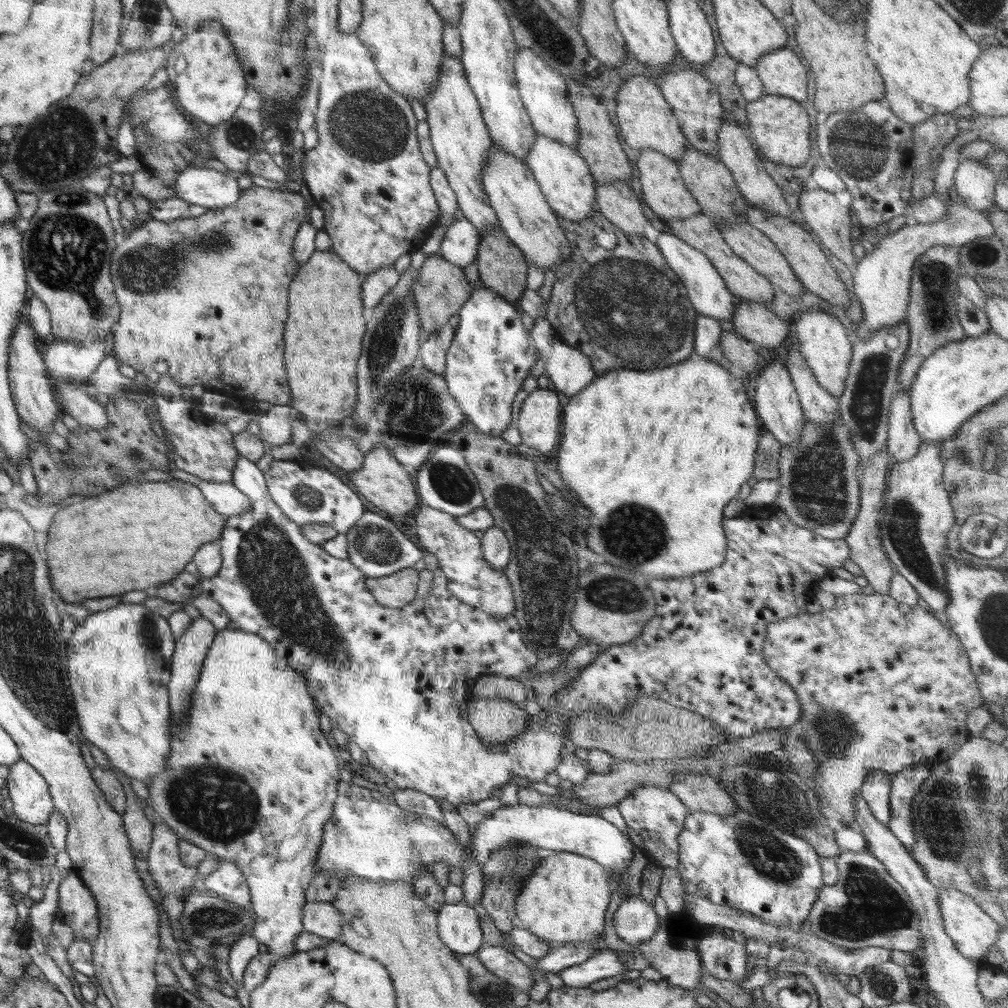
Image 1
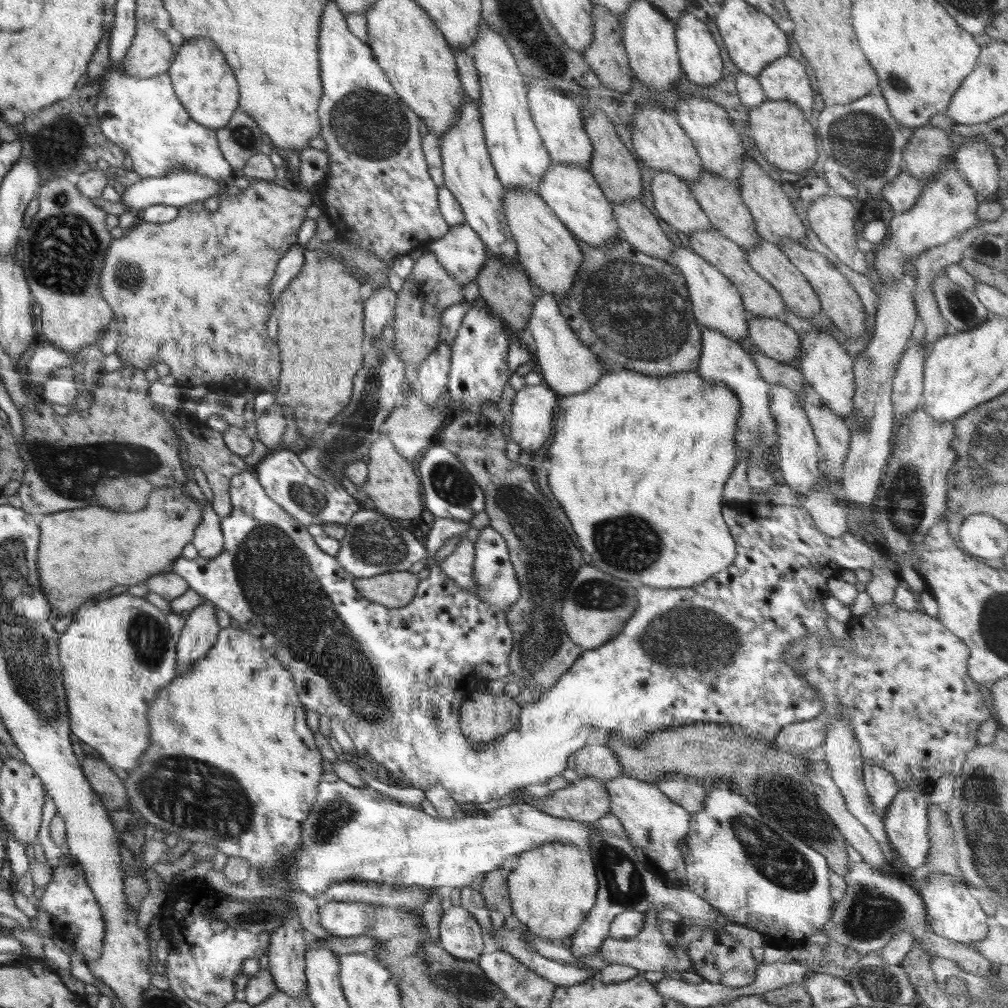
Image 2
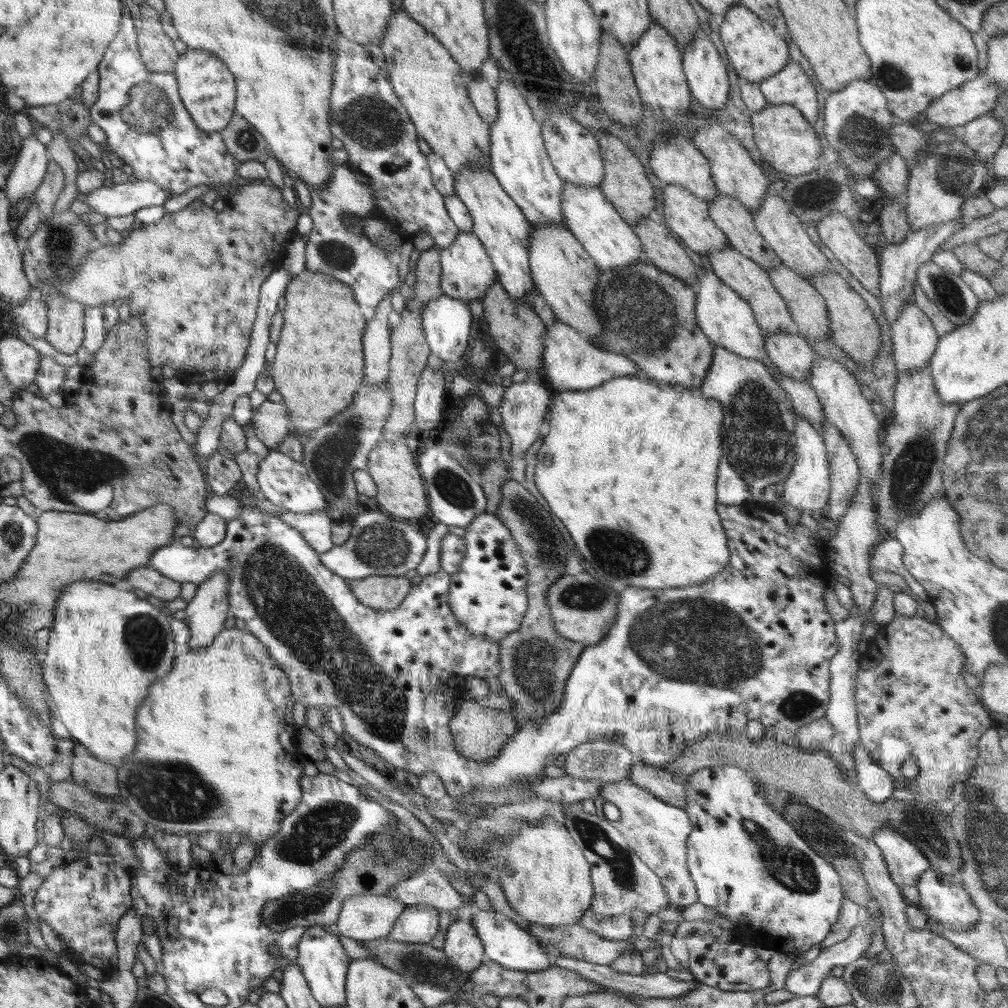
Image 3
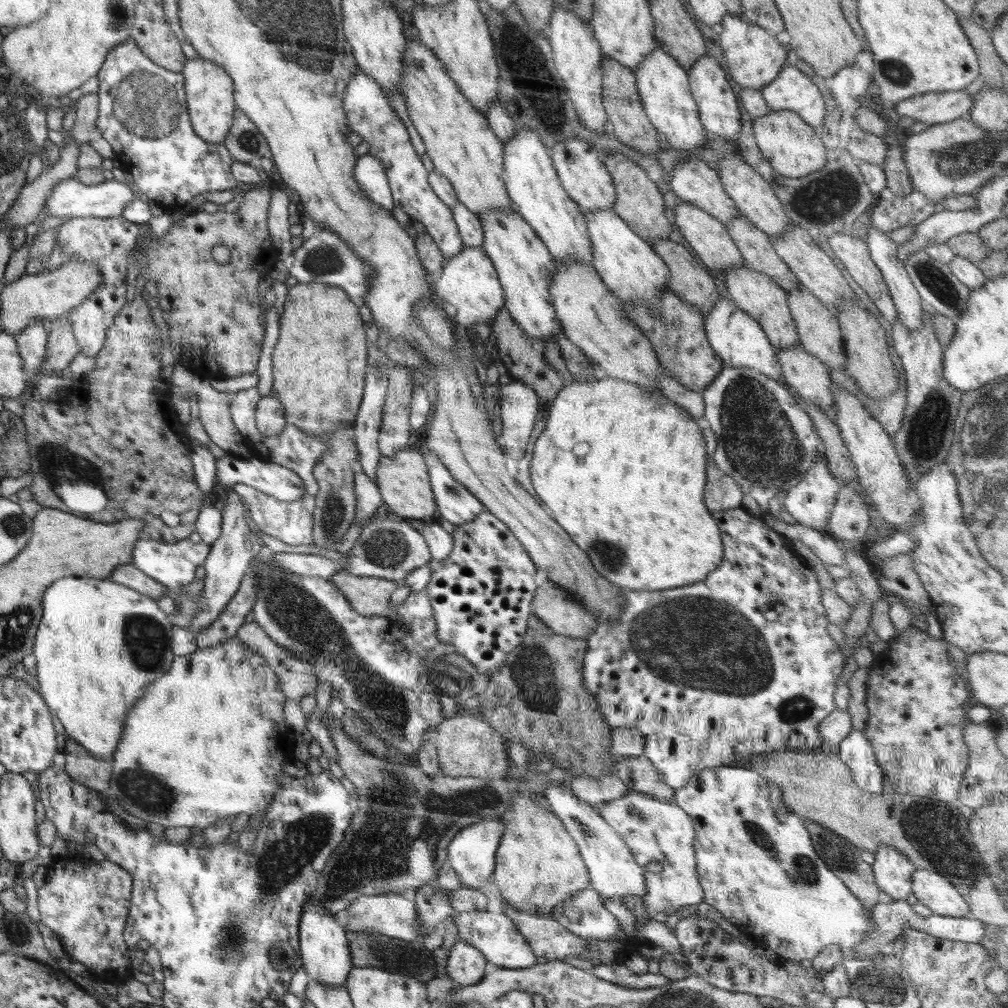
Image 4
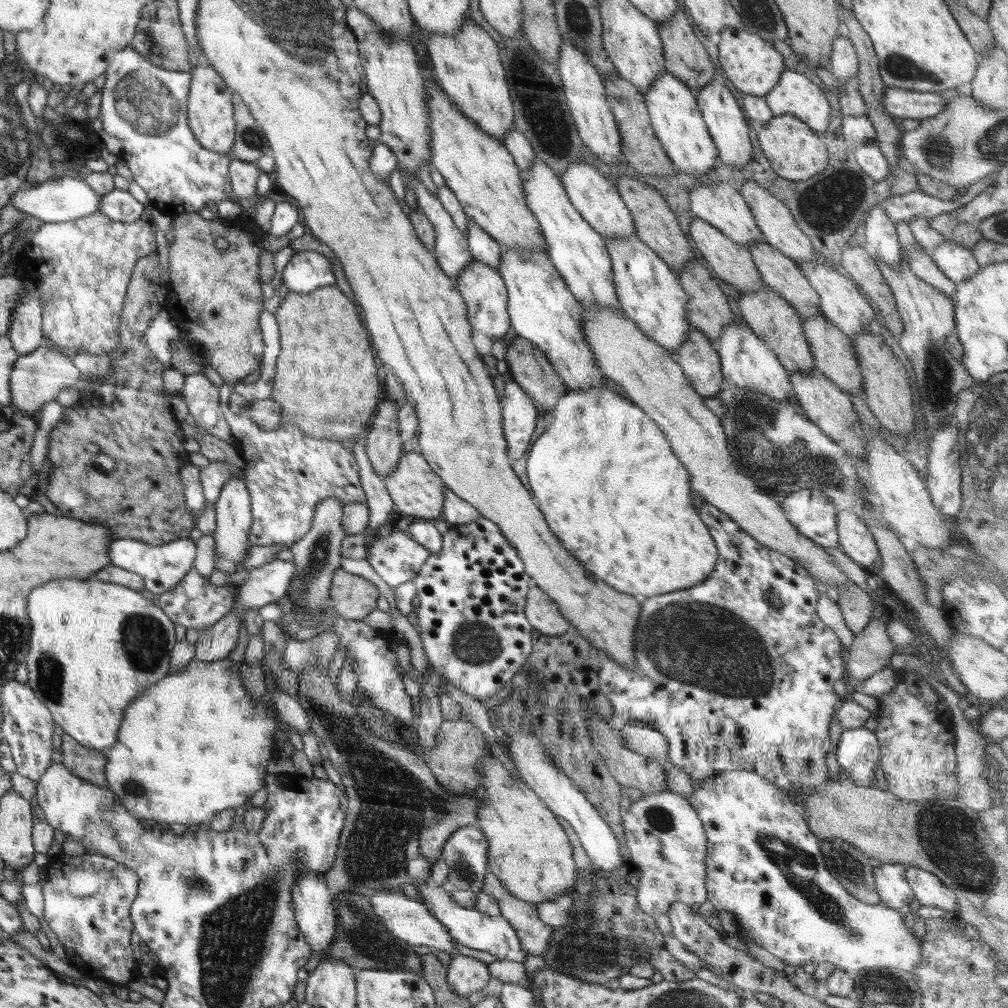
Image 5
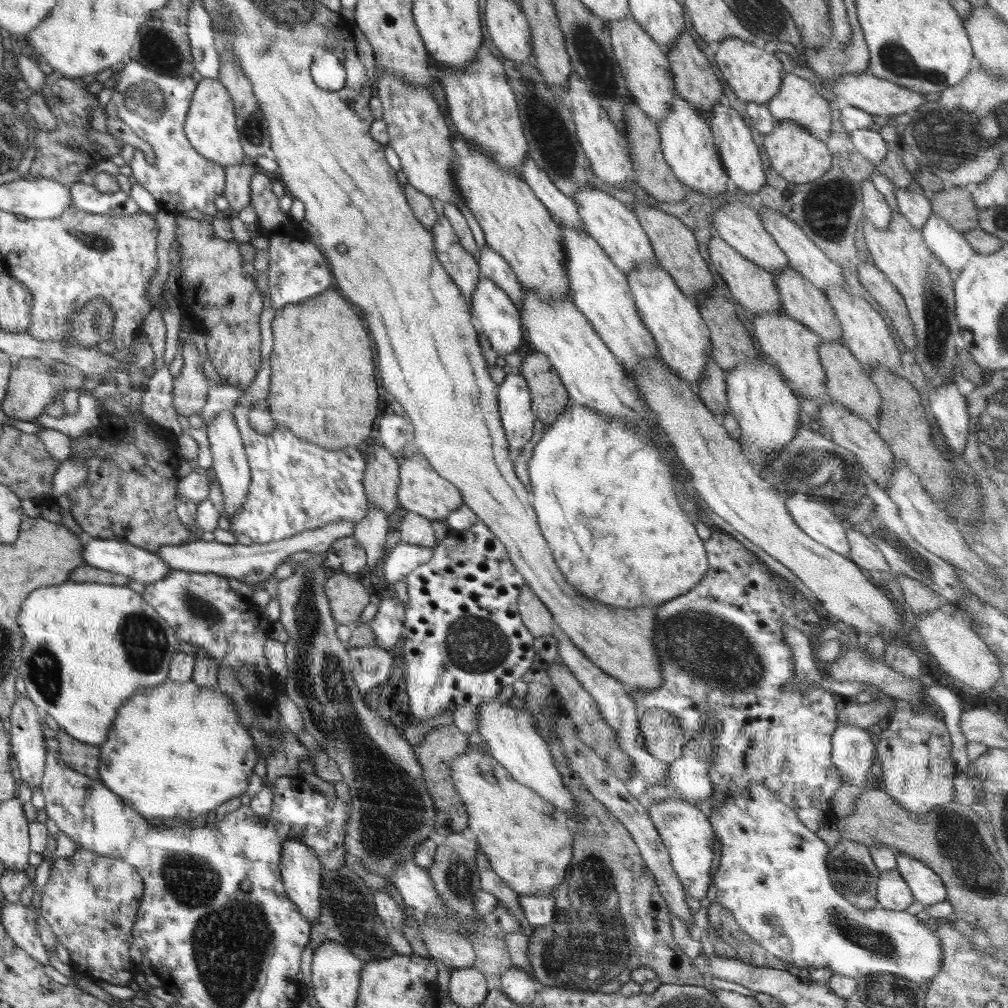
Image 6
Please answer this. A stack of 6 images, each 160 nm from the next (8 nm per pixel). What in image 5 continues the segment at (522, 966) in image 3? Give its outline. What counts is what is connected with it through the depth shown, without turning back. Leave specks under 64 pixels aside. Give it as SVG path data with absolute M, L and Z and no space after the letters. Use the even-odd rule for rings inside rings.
M426 882L416 884L419 887L420 898L427 909L448 930L452 937L468 948L484 950L496 956L497 960L523 962L527 952L521 949L521 942L514 927L502 916L490 916L478 912L476 908L466 908L454 902L444 886L427 885Z

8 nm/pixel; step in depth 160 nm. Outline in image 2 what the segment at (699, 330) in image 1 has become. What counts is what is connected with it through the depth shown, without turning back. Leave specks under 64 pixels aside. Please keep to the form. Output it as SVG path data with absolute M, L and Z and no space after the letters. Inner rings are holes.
M702 327L702 350L698 360L697 372L704 380L723 382L740 401L740 414L734 431L737 454L747 456L758 466L769 468L777 458L779 436L777 422L770 410L771 384L768 384L759 373L756 365L750 360L750 354L744 352L737 341L724 336L717 330Z

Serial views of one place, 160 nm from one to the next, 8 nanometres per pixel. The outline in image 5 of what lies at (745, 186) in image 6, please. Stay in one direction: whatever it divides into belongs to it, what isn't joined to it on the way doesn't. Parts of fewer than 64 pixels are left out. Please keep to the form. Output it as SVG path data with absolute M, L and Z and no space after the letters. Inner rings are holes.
M712 78L712 81L704 89L700 89L700 92L696 93L696 100L710 137L718 149L718 158L724 164L732 166L748 164L752 159L752 144L748 136L749 128L746 124L745 114L730 90Z

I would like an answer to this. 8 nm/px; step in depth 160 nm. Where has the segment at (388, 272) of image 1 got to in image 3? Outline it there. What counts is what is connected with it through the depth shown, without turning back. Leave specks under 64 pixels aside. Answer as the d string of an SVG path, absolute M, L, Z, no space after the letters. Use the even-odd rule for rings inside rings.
M384 295L375 308L373 318L364 334L364 382L371 386L383 386L391 372L391 331L395 322L390 296Z

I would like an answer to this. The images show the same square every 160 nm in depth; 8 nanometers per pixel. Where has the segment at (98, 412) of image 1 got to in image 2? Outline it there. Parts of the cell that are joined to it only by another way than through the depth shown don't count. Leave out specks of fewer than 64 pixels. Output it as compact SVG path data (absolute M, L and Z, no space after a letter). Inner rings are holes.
M60 367L54 370L51 377L42 384L42 400L46 400L51 404L67 406L70 412L73 412L76 395L80 391L78 385L74 383L74 369L76 368Z

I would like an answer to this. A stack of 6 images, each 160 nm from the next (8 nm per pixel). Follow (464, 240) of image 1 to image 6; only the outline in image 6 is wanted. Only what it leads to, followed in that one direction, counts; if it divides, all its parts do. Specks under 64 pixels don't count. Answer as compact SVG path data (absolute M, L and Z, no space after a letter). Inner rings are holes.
M480 276L470 306L478 314L478 320L482 324L482 332L488 337L492 350L498 355L516 354L524 342L524 332L521 327L520 312L506 292L502 288L498 288L498 285L490 278Z

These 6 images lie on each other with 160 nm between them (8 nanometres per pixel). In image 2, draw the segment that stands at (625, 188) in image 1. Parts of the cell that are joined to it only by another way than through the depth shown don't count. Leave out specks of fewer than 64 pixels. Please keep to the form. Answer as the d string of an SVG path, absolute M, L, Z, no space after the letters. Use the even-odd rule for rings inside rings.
M633 198L622 204L612 204L612 214L626 242L648 256L671 260L675 246L640 198Z

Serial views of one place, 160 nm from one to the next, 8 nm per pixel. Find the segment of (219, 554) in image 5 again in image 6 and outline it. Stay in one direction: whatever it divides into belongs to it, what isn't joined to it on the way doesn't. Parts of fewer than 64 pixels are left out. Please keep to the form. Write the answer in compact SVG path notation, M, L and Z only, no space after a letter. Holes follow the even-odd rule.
M233 410L220 411L214 418L209 420L207 424L207 435L210 452L213 456L213 465L211 467L216 473L218 482L220 482L224 496L224 508L231 521L231 518L237 515L237 510L243 505L248 494L249 484L251 483L251 468L245 455L245 446L243 445Z

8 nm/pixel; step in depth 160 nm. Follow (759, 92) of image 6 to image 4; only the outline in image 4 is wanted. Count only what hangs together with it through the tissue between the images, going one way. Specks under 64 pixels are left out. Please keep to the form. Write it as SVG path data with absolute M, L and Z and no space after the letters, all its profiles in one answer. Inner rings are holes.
M727 14L720 25L722 29L719 39L732 81L736 81L742 89L755 90L762 90L774 81L787 59L786 49L775 39L775 35L740 15Z

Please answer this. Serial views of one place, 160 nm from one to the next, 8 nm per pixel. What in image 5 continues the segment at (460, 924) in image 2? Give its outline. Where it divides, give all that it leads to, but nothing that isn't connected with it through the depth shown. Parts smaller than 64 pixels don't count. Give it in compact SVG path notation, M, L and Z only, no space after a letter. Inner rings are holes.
M461 954L451 959L447 970L447 983L458 997L468 998L474 992L482 990L491 976L487 964Z

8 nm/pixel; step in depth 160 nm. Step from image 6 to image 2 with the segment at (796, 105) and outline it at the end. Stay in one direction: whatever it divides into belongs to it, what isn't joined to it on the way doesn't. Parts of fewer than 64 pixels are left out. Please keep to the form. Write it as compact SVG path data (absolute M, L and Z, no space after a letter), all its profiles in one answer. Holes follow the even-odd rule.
M788 55L779 58L765 66L757 80L768 100L794 103L802 113L813 111L815 90L799 60Z

